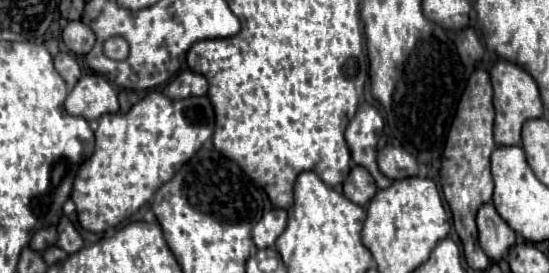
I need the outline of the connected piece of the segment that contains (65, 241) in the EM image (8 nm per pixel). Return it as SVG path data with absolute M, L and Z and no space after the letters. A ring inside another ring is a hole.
M62 217L60 223L58 223L58 241L56 241L56 245L60 249L64 249L66 253L76 253L84 245L82 237L74 229L74 225L68 221L68 217Z

